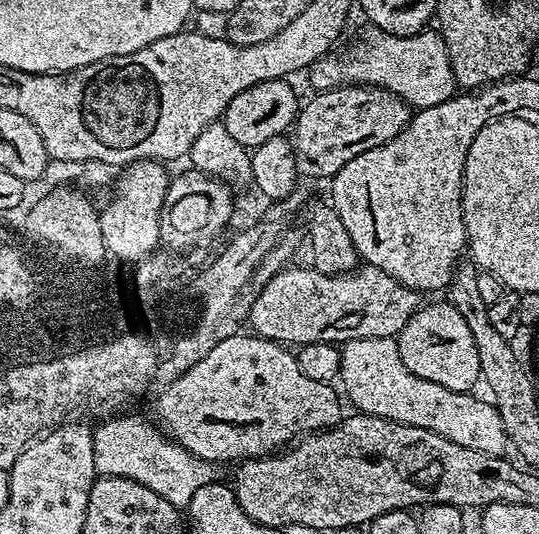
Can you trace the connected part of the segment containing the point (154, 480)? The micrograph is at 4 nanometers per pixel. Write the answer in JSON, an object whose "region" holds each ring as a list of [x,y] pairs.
{"region":[[[116,415],[95,425],[92,441],[97,477],[130,478],[154,490],[154,494],[166,498],[176,508],[187,509],[198,488],[217,479],[218,474],[212,469],[215,467],[169,440],[151,419],[130,415]]]}

